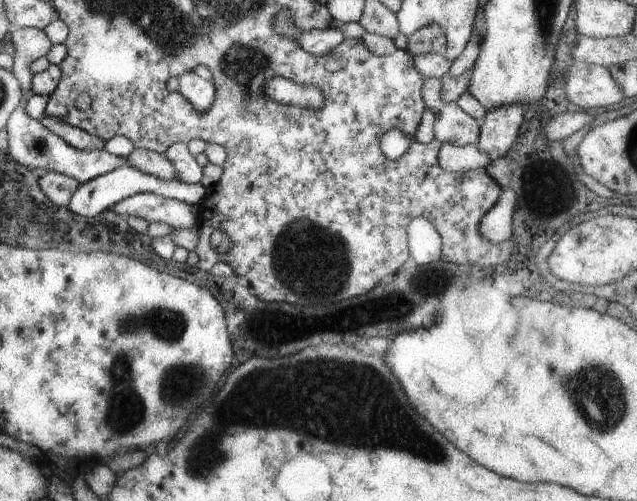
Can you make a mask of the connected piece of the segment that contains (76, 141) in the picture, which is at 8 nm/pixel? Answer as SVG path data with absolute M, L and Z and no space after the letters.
M43 115L38 120L48 131L57 135L67 146L77 150L101 150L104 142L95 135L86 133L81 129L70 127Z

